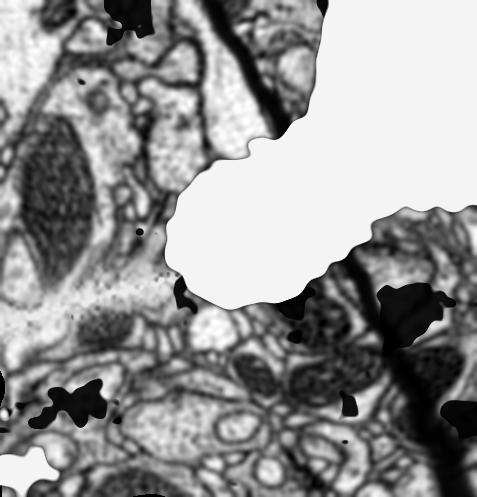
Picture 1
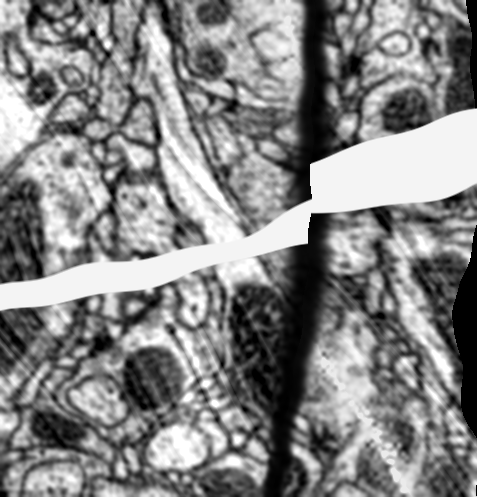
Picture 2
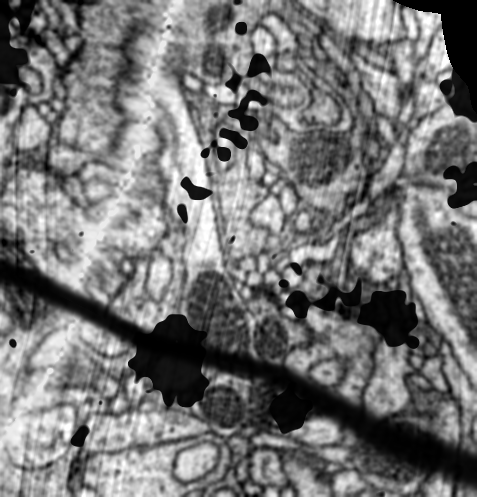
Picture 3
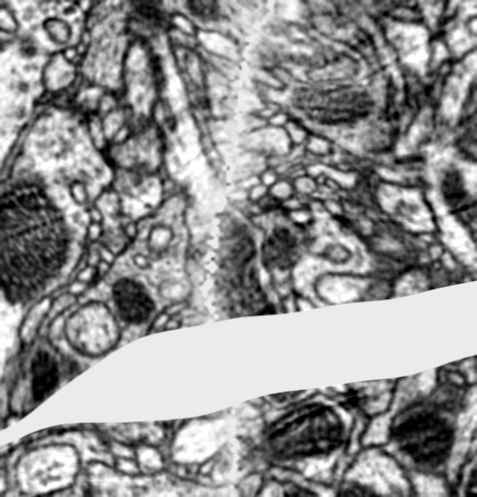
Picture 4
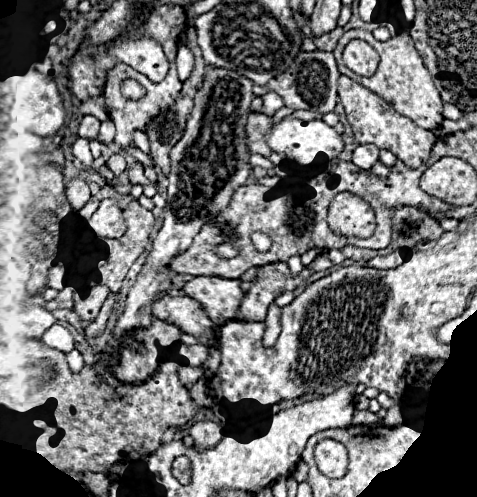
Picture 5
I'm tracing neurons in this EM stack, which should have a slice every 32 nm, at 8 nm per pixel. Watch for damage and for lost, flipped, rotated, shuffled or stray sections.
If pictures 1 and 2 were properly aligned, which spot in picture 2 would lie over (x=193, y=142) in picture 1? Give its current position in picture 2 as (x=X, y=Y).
(x=159, y=201)

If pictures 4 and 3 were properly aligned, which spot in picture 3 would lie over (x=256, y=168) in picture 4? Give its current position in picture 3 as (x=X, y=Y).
(x=253, y=251)

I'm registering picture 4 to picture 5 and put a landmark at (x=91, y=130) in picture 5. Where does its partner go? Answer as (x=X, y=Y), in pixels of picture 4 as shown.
(x=348, y=201)

